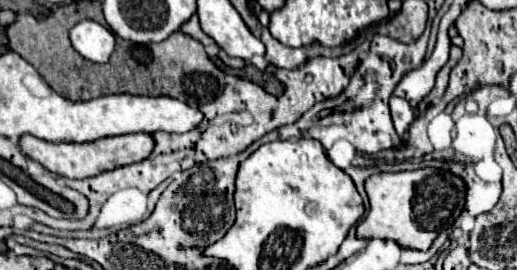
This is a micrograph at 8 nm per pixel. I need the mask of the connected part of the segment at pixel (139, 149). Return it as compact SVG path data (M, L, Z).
M26 134L20 138L20 148L26 156L30 156L32 160L42 164L46 170L50 170L56 176L90 178L108 170L116 170L146 160L154 150L154 138L152 134L130 134L122 138L102 138L98 142L86 142L86 144L54 144Z

